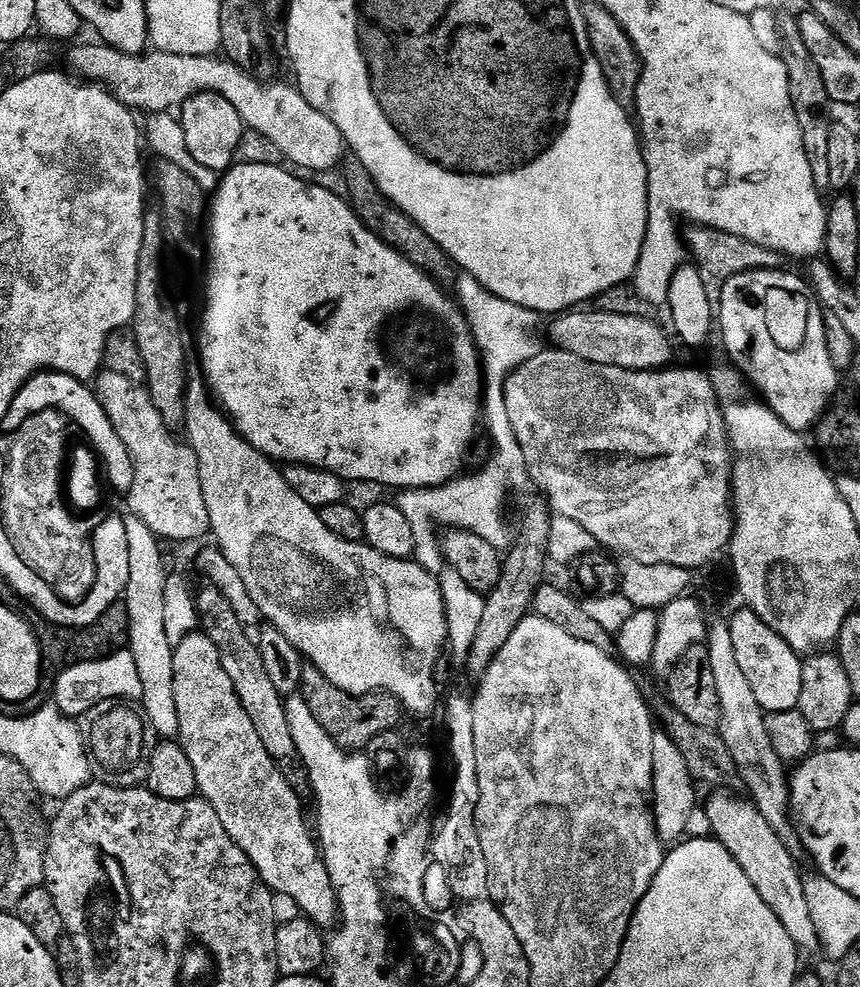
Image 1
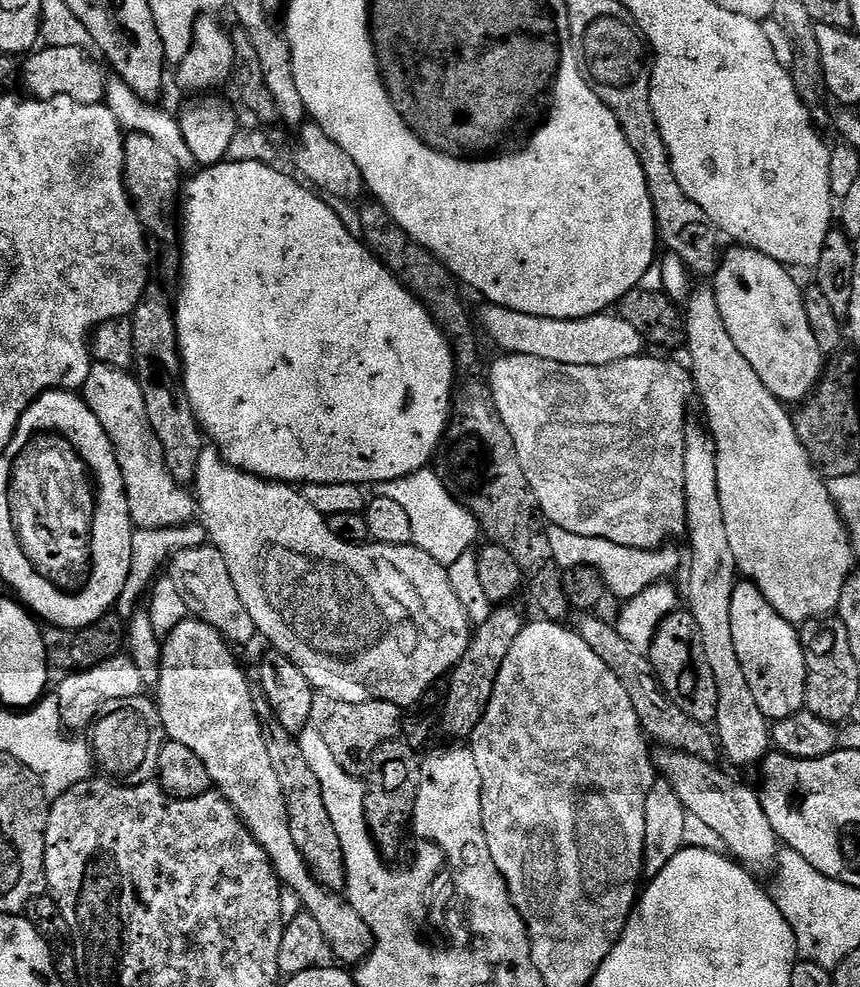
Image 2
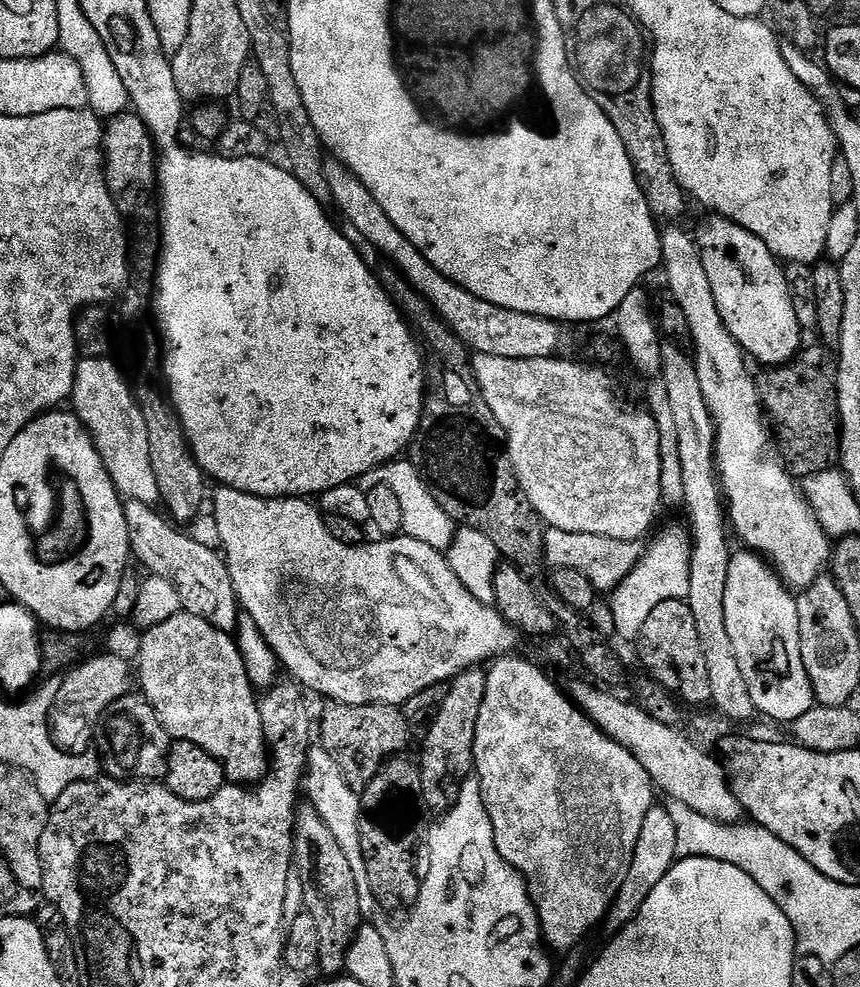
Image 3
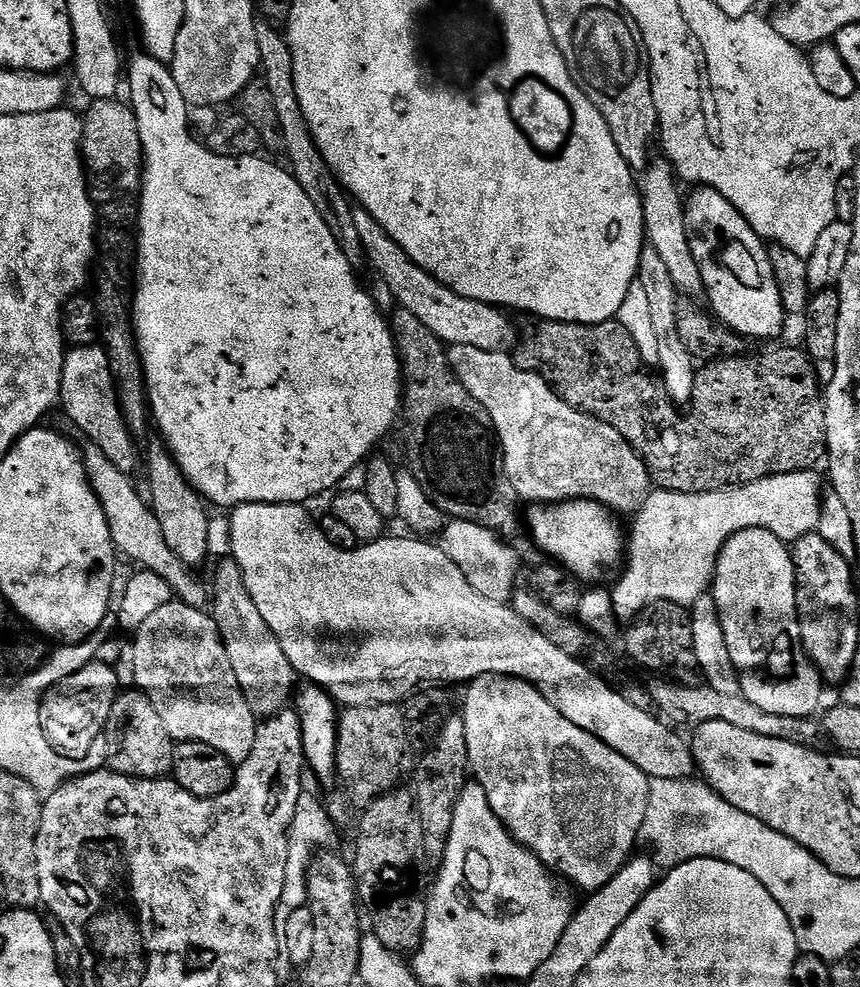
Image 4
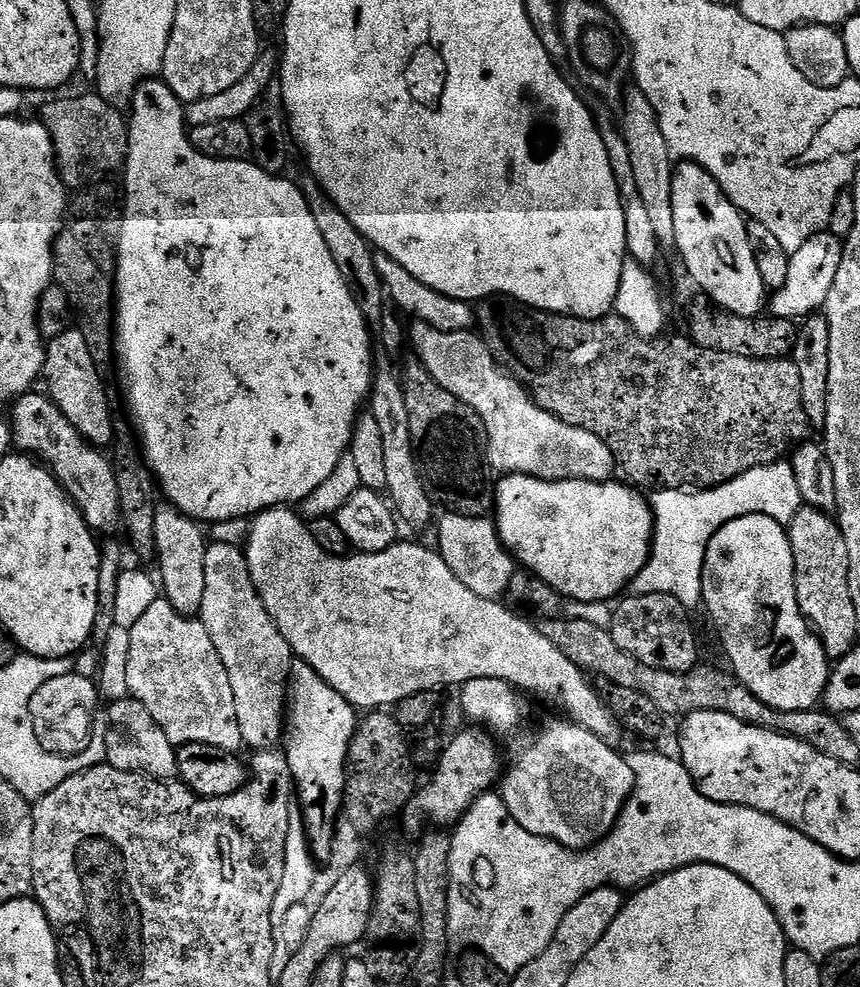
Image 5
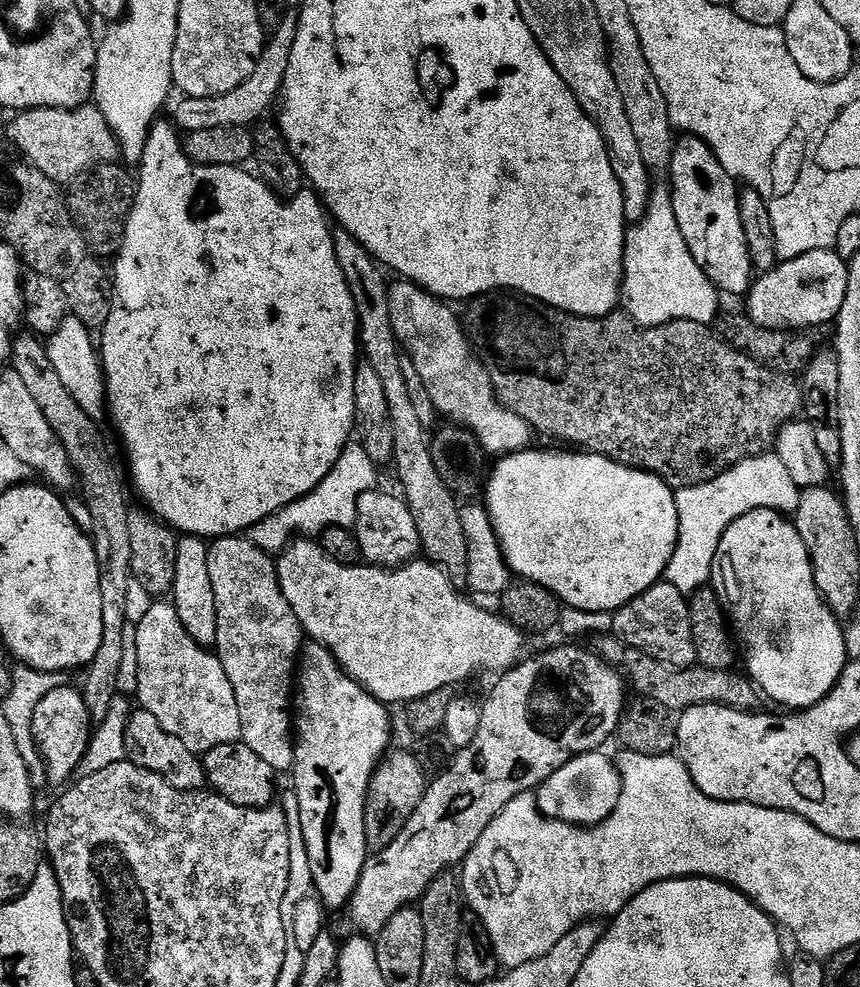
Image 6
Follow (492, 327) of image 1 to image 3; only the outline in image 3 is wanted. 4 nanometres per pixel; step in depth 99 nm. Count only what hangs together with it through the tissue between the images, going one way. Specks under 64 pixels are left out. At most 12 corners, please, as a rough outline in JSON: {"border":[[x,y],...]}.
{"border":[[411,459],[362,474],[358,487],[394,490],[403,535],[447,553],[457,525]]}

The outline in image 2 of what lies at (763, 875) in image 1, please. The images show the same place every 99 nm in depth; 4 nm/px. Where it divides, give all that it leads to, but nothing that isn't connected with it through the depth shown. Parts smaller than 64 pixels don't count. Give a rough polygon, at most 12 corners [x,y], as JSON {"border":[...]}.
{"border":[[660,746],[657,773],[756,874],[778,841],[757,789]]}

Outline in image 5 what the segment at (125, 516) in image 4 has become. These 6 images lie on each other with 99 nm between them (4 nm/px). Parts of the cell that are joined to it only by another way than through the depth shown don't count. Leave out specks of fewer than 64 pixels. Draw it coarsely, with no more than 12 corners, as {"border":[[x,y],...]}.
{"border":[[52,399],[11,405],[15,447],[43,462],[93,533],[121,531],[113,461]]}

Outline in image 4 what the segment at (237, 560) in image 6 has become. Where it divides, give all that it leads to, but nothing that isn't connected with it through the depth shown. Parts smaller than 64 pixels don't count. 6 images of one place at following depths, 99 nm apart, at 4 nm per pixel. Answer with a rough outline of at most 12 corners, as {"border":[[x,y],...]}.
{"border":[[236,561],[210,580],[210,612],[255,716],[289,707],[297,674]]}

